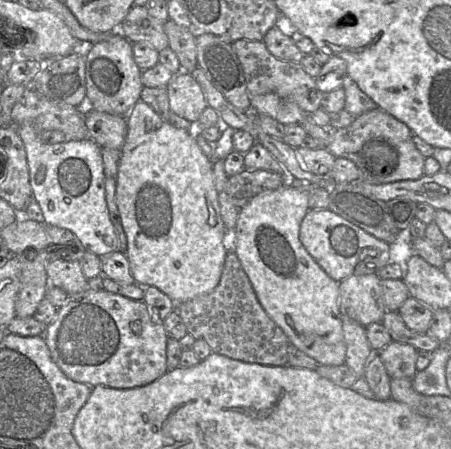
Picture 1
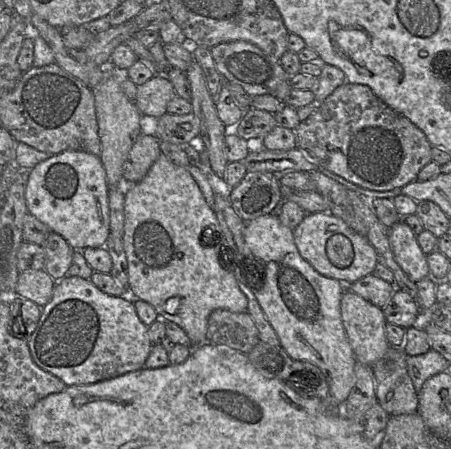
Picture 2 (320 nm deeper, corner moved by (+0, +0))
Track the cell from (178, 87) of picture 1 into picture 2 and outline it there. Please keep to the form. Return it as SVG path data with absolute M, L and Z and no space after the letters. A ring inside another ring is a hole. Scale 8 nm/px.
M156 74L137 86L134 103L142 115L159 118L167 113L167 105L175 96L175 89L166 75Z

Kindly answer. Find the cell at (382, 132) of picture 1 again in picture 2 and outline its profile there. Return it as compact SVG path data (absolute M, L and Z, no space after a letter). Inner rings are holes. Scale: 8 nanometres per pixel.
M345 83L337 87L293 131L296 137L296 147L305 154L308 160L368 190L401 189L417 180L420 170L432 161L431 144L424 133L407 117L382 102L367 85Z

